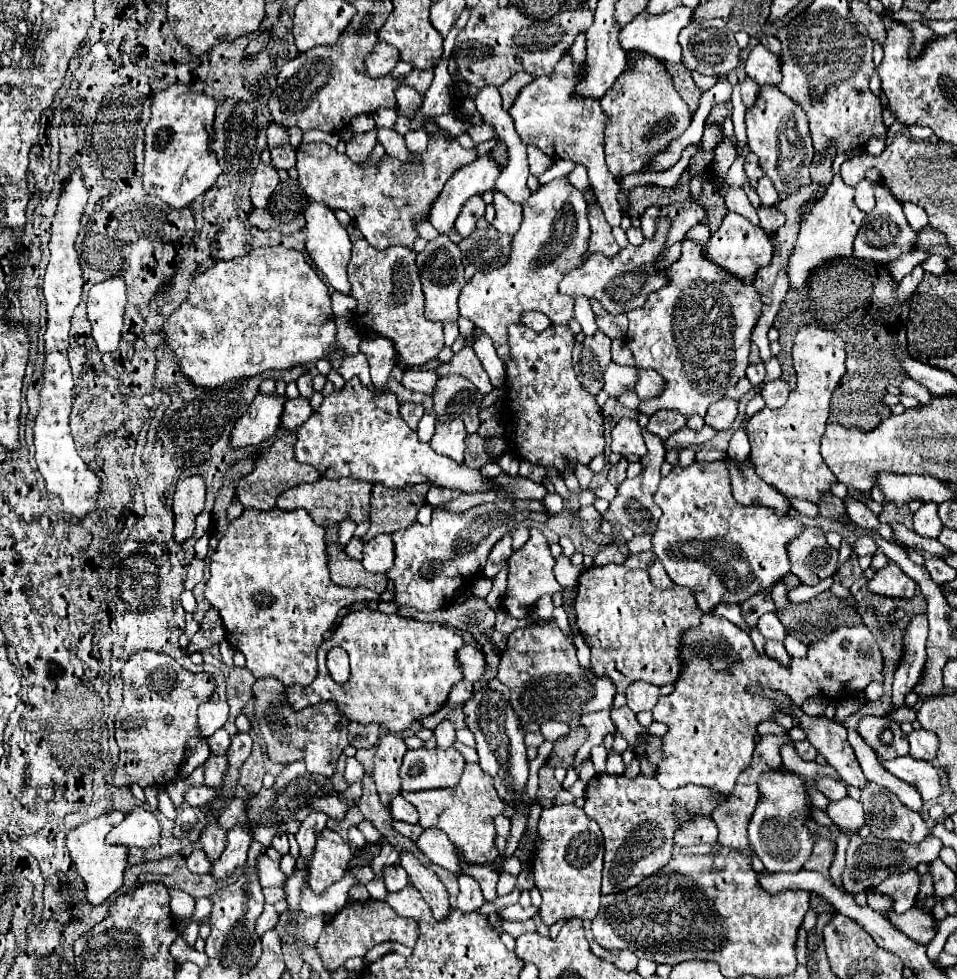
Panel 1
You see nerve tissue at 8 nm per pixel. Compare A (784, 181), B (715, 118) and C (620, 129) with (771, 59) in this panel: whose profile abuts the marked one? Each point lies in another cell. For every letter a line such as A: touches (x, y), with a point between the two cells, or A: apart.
A: touches (767, 85)
B: apart
C: apart

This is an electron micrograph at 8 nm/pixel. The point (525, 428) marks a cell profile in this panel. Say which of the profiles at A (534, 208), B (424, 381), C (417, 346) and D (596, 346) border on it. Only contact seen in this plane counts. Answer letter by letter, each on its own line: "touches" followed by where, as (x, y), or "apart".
A: touches (507, 330)
B: apart
C: apart
D: touches (576, 373)

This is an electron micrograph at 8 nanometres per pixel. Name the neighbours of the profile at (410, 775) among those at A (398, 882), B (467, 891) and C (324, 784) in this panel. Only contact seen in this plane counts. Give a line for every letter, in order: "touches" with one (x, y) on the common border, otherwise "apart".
A: apart
B: apart
C: apart

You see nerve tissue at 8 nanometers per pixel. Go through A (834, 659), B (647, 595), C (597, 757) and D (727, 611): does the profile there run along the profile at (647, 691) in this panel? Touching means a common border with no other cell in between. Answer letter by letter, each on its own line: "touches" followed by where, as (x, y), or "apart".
A: touches (655, 704)
B: touches (641, 681)
C: apart
D: apart

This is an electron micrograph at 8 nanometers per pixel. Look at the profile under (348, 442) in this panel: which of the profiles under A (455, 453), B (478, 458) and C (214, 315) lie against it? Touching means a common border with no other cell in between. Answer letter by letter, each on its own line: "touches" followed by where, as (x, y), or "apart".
A: touches (444, 455)
B: touches (471, 467)
C: touches (363, 386)

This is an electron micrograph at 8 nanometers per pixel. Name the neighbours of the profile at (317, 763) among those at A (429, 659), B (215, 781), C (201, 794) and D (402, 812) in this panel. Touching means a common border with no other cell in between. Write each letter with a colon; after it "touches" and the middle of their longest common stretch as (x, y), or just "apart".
A: touches (313, 704)
B: apart
C: apart
D: apart

